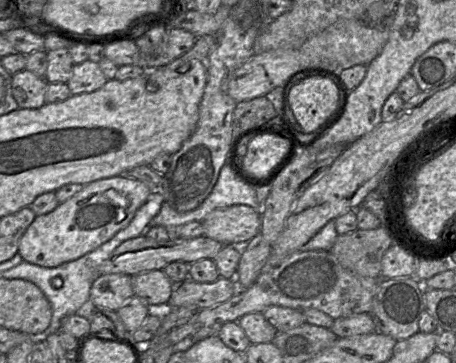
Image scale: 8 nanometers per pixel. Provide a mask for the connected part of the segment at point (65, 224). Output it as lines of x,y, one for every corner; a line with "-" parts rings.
122,176
91,182
52,212
36,216
19,241
18,254
23,261
46,268
74,261
127,227
151,192
145,183

